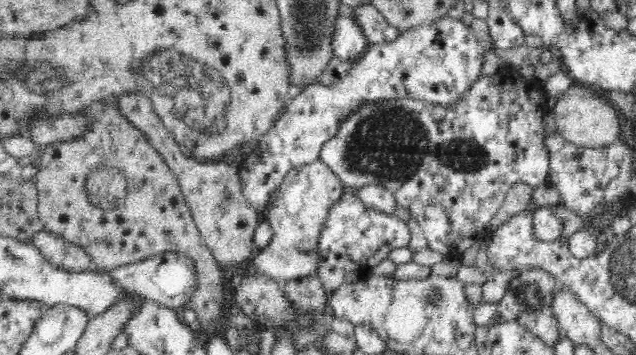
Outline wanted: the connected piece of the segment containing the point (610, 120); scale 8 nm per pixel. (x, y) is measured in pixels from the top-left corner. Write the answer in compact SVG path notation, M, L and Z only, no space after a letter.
M578 83L571 85L563 95L558 96L550 112L554 114L557 132L579 146L597 147L619 140L620 124L615 109L590 86Z

